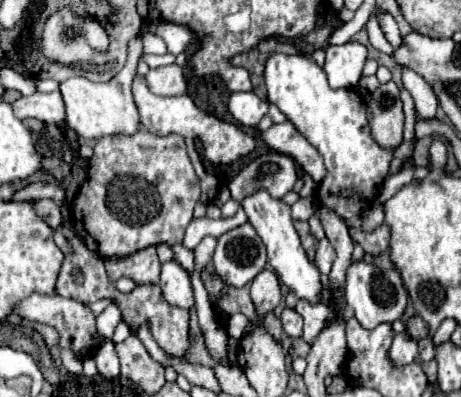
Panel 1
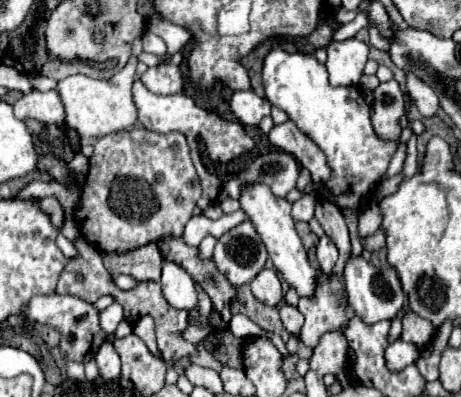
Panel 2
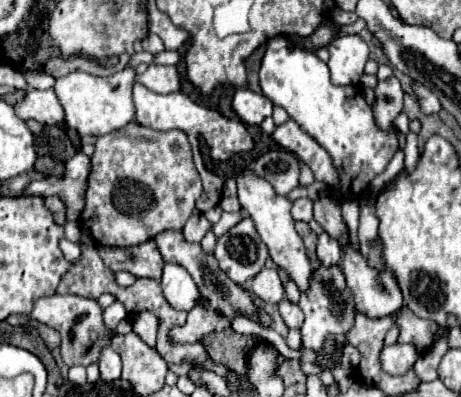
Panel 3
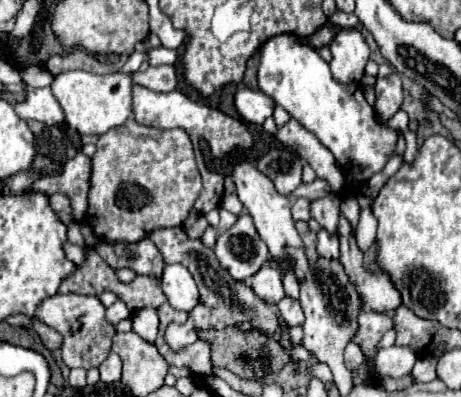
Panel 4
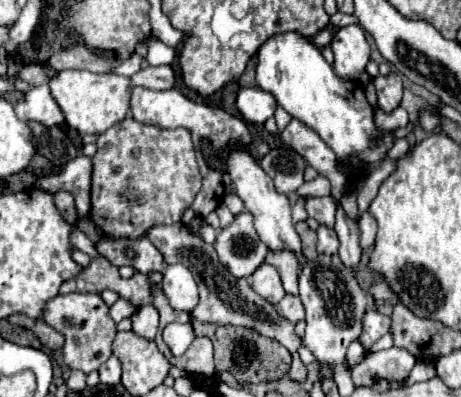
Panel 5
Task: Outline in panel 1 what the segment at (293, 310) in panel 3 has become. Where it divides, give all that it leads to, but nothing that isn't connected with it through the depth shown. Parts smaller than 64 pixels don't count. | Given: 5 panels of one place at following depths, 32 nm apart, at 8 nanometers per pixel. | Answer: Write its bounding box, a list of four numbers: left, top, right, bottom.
[282,308,302,338]

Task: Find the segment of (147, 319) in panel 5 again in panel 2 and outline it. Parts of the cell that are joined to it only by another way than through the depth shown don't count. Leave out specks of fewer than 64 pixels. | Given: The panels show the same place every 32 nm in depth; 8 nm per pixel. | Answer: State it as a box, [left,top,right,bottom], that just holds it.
[134,316,160,356]

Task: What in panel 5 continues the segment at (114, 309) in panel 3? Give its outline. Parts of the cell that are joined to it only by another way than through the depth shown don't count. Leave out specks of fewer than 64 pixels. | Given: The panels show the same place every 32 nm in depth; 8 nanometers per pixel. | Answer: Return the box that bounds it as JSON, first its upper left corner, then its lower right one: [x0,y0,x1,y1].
[110,298,136,322]

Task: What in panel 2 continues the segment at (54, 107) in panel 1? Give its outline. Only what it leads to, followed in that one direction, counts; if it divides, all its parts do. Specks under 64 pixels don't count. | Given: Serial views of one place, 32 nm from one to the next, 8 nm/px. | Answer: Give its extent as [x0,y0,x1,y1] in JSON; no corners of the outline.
[14,90,64,126]

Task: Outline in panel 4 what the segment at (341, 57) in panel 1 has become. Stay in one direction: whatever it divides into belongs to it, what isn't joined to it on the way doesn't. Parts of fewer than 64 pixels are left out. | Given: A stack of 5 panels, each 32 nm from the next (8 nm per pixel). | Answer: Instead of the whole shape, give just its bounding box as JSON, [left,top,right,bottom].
[332,28,370,84]

